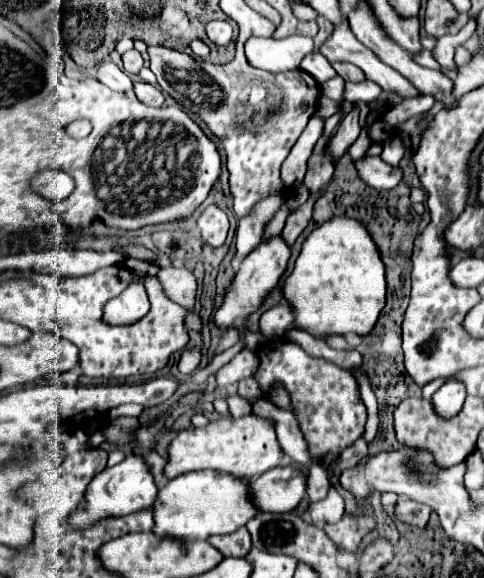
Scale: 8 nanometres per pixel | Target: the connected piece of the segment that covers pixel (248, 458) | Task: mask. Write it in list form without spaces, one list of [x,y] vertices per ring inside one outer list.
[[[255,412],[243,418],[219,416],[211,420],[207,426],[181,430],[169,446],[169,462],[165,466],[167,478],[175,478],[189,470],[225,470],[233,476],[251,480],[285,460],[285,452],[281,450],[275,434],[275,424],[267,418],[257,416]]]

